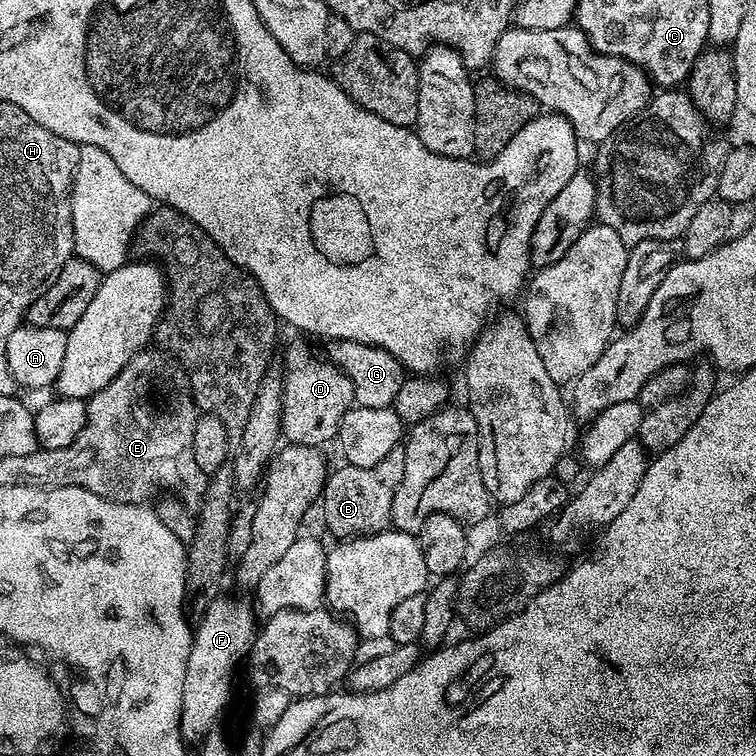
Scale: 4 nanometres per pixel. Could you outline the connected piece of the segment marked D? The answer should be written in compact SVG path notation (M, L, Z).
M298 358L284 384L280 430L290 444L320 448L337 439L344 415L356 404L354 386L350 378L330 359L312 360L307 364Z

